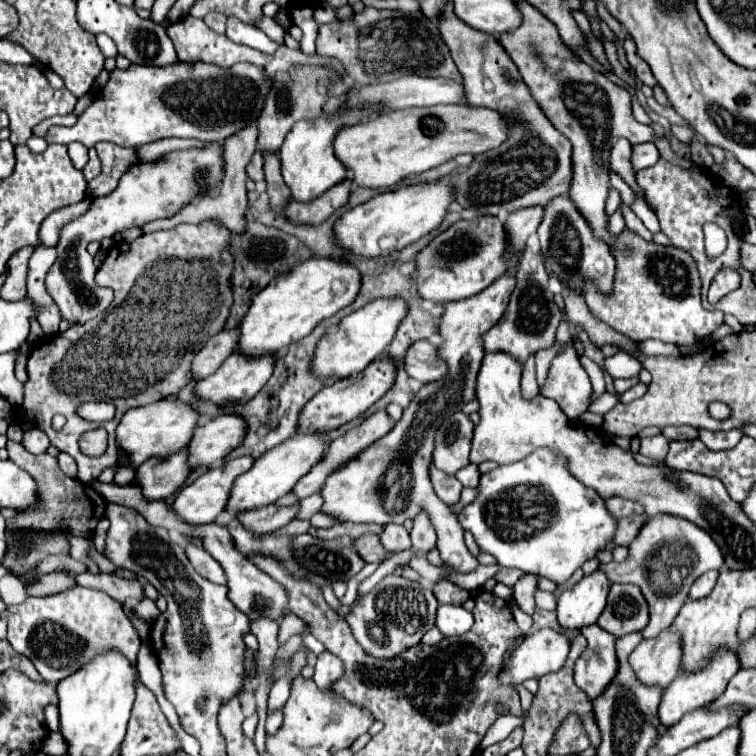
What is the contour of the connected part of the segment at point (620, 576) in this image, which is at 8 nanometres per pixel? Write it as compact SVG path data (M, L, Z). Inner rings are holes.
M651 517L647 529L643 529L643 533L639 533L639 537L629 545L629 559L623 563L599 563L599 569L613 583L633 583L641 589L649 603L649 623L643 629L643 639L653 639L669 629L687 599L691 583L709 569L721 569L723 563L725 559L717 543L695 523L679 517Z

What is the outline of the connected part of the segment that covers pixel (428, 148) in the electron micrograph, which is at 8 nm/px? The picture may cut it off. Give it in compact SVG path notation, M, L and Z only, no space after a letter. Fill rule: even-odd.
M435 105L435 107L417 107L417 109L403 109L403 111L391 111L385 113L377 119L371 119L367 123L357 123L357 125L343 125L337 131L337 137L333 141L335 147L335 155L337 159L355 173L355 183L359 187L367 187L367 189L383 189L383 187L391 187L395 183L399 183L401 179L405 179L407 175L413 173L423 173L427 169L433 169L441 163L445 163L447 159L461 155L461 153L483 153L489 149L499 147L505 139L507 139L507 127L509 127L511 119L507 119L505 115L491 111L491 109L473 109L467 105Z

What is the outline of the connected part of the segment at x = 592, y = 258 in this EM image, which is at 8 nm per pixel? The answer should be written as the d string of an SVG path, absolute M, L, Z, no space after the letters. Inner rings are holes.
M555 197L551 199L545 209L543 209L543 219L537 229L539 241L541 241L541 251L553 265L553 271L561 281L567 281L567 285L575 289L585 289L583 281L589 277L597 281L601 291L609 293L611 283L613 283L613 273L615 273L615 259L609 253L609 247L605 241L593 235L591 225L585 221L585 217L579 213L575 203L569 197Z

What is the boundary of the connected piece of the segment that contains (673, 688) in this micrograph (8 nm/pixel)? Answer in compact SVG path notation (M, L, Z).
M717 653L711 661L711 665L707 669L703 669L703 673L693 673L693 675L685 675L681 673L665 691L663 691L663 697L661 697L661 705L659 705L659 721L667 727L675 725L683 715L695 711L695 709L701 709L705 707L707 703L711 703L713 699L717 699L723 689L727 687L729 679L739 671L739 661L735 661L735 655L733 653Z

